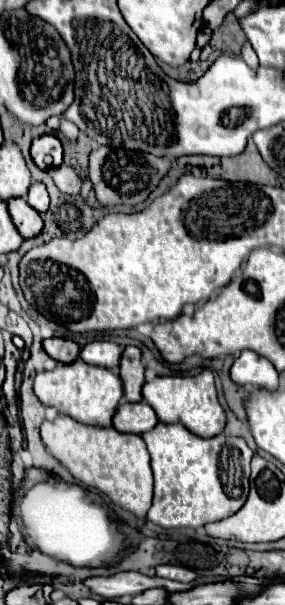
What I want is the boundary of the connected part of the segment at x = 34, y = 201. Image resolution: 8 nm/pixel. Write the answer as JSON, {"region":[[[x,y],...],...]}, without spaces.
{"region":[[[34,182],[34,184],[30,186],[30,190],[28,190],[26,200],[28,200],[28,204],[30,204],[34,210],[38,210],[40,214],[44,214],[44,212],[48,210],[48,204],[50,204],[46,186],[40,184],[40,182]]]}

